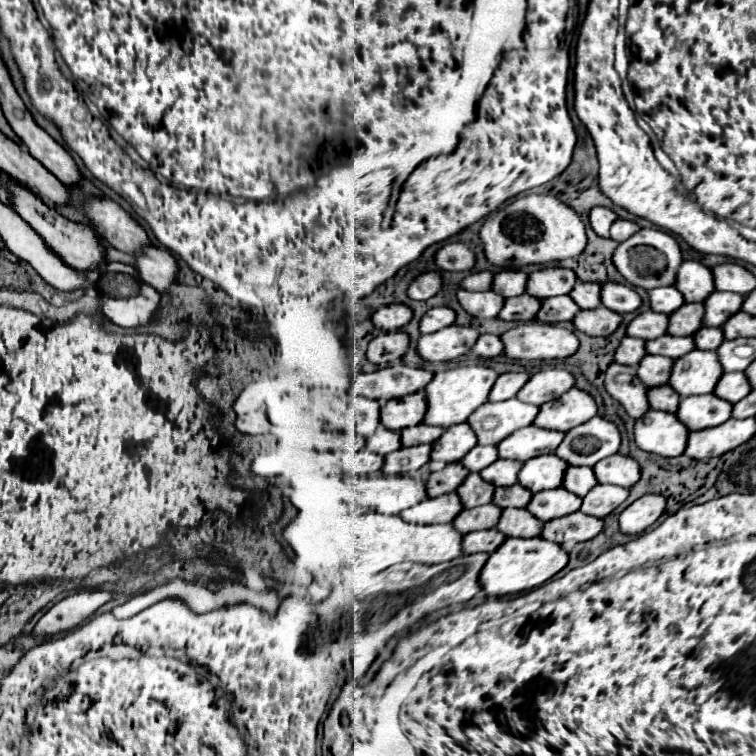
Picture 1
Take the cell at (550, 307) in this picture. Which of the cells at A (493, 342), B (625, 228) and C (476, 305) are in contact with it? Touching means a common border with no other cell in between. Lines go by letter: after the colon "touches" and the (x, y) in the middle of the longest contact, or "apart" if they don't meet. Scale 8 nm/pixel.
A: apart
B: apart
C: apart

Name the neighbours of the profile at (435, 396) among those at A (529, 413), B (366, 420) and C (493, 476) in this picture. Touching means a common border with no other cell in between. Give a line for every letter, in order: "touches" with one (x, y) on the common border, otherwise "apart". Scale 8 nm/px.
A: touches (476, 409)
B: apart
C: apart

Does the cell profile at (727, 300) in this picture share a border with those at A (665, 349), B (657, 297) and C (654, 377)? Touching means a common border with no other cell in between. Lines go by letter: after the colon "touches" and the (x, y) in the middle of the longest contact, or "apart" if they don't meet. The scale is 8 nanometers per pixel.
A: apart
B: apart
C: apart

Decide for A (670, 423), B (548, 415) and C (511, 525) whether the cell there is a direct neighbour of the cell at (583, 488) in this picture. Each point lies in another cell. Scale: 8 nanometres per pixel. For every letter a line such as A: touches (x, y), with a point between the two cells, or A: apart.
A: apart
B: apart
C: apart

